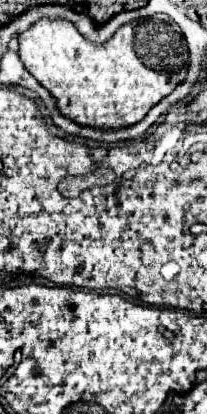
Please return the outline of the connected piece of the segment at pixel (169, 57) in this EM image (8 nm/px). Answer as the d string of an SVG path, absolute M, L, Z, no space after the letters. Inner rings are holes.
M163 16L143 18L137 24L133 22L123 24L123 28L119 28L115 36L111 36L111 40L103 44L91 44L91 40L85 40L83 34L75 28L75 24L69 24L69 20L43 18L19 34L19 56L23 60L23 66L57 100L57 106L63 116L83 126L113 128L113 130L125 128L143 120L145 114L185 78L187 64L189 64L187 42L183 40L181 28L173 20Z

